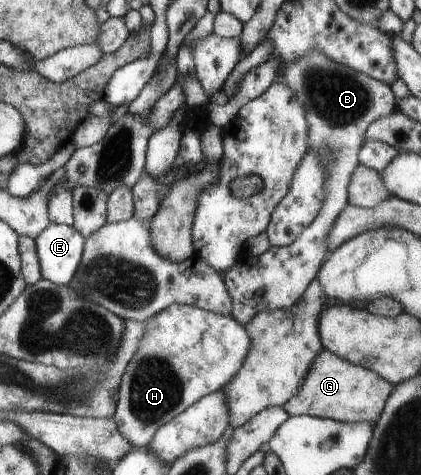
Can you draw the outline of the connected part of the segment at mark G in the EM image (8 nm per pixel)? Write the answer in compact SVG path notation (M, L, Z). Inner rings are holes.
M321 350L309 362L308 370L303 376L303 382L299 384L297 392L281 404L281 408L286 410L289 416L307 415L317 418L334 420L335 422L361 421L375 423L377 416L381 414L381 408L385 406L385 400L393 390L393 385L389 384L377 374L355 366L351 362L343 360L331 354L328 350Z

